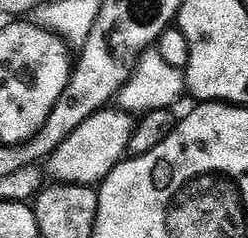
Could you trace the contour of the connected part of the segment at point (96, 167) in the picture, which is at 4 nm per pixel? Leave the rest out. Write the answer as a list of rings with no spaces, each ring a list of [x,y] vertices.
[[[104,109],[98,111],[85,125],[77,125],[73,133],[52,153],[49,166],[51,175],[56,184],[60,183],[79,183],[83,187],[102,184],[108,173],[117,164],[123,162],[127,155],[129,137],[133,137],[137,122],[134,114],[128,113],[123,109],[111,111]]]

